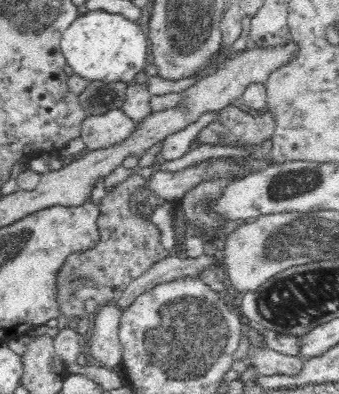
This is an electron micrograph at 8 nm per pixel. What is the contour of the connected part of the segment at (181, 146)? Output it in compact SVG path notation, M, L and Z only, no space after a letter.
M220 111L205 112L205 114L201 115L196 121L189 123L185 128L166 136L165 140L162 140L161 151L159 153L160 160L175 160L186 154L190 150L190 145L197 137L197 134L209 123L217 120Z

